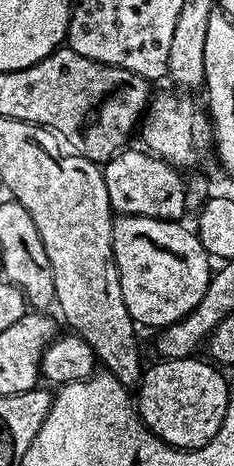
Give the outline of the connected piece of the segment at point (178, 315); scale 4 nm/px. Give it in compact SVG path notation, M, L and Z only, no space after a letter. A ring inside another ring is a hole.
M117 215L112 222L112 249L126 310L137 325L159 330L189 316L212 281L213 265L197 233L175 220Z

